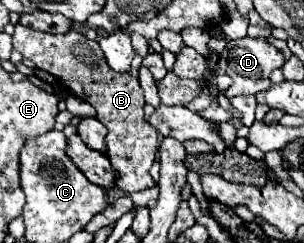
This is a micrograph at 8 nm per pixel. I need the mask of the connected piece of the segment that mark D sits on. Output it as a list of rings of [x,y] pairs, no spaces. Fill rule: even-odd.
[[[240,38],[240,40],[228,40],[224,52],[218,58],[218,70],[228,74],[234,84],[226,90],[226,96],[238,96],[238,94],[258,94],[262,90],[268,90],[270,80],[268,74],[274,68],[282,68],[284,64],[284,54],[280,50],[276,50],[274,46],[268,44],[266,38]]]

